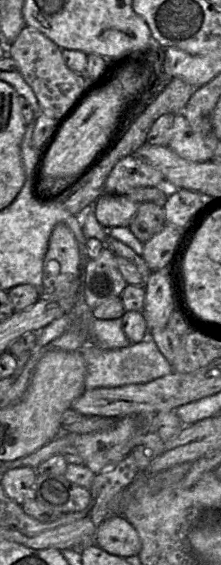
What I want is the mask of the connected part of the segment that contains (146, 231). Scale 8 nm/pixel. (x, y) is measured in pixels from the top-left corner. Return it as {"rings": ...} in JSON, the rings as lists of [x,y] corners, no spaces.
{"rings":[[[142,202],[128,227],[135,237],[146,243],[167,224],[164,208],[153,202]]]}

